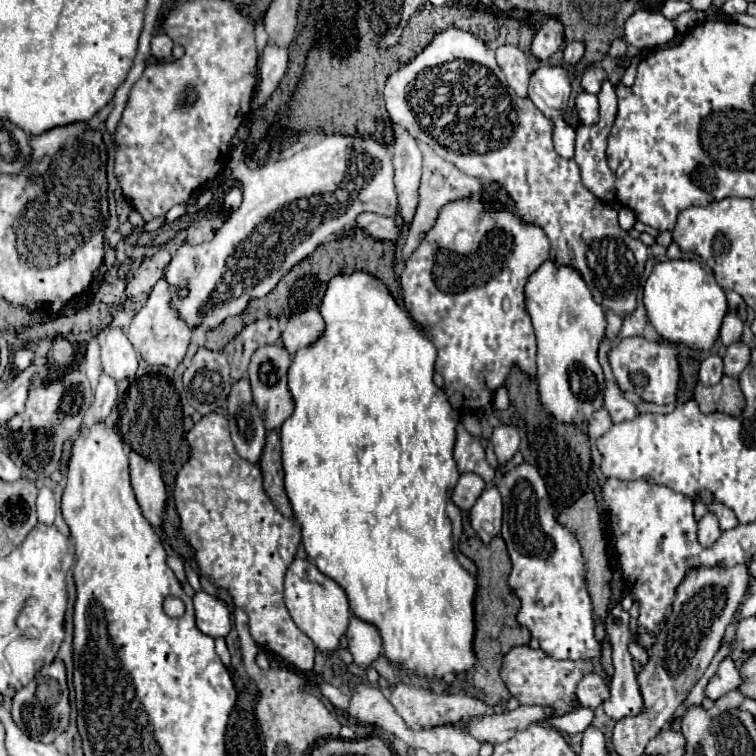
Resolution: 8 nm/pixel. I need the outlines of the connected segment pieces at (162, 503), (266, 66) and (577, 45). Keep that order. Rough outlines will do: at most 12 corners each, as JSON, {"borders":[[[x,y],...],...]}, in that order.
{"borders":[[[130,452],[130,482],[144,518],[160,526],[168,500],[160,468]],[[266,46],[260,92],[270,98],[288,68],[288,50]],[[570,42],[564,48],[562,66],[574,66],[584,56],[582,42]]]}

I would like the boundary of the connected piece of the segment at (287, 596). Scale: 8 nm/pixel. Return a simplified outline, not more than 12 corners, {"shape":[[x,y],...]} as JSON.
{"shape":[[308,558],[284,576],[294,622],[324,654],[348,628],[346,592]]}

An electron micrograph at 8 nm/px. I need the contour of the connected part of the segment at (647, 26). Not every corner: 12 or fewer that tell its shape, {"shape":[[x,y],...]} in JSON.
{"shape":[[636,10],[624,24],[624,40],[638,50],[674,38],[660,12]]}

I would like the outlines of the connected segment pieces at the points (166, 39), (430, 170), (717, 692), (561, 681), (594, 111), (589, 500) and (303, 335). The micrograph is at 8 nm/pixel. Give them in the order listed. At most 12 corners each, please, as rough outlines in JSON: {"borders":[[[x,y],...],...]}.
{"borders":[[[168,34],[152,38],[152,56],[170,58],[174,42]],[[424,152],[420,208],[402,254],[414,252],[448,200],[482,190],[482,180]],[[728,656],[720,662],[706,696],[718,700],[742,684],[736,662]],[[514,646],[500,676],[520,704],[576,710],[590,660],[554,660]],[[582,92],[574,112],[584,126],[598,120],[598,98]],[[592,492],[560,512],[580,542],[596,640],[612,600],[612,572]],[[308,310],[288,320],[282,332],[294,356],[324,332],[324,318]]]}

